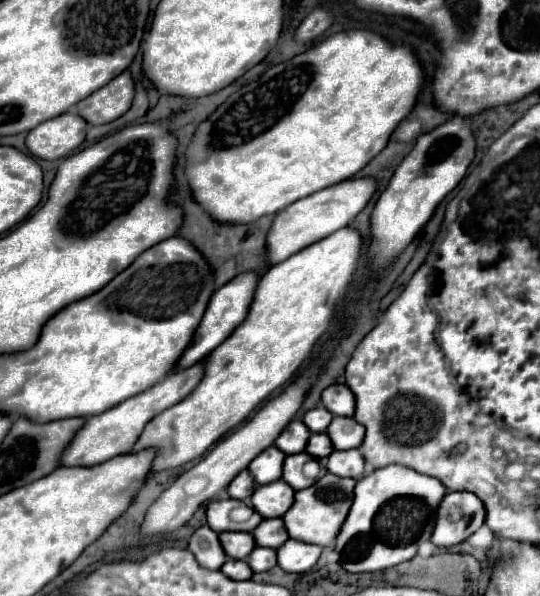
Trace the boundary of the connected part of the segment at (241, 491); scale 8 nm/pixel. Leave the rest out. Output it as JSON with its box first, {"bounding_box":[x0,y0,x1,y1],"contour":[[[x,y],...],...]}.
{"bounding_box":[228,469,256,499],"contour":[[[244,469],[240,475],[234,477],[234,481],[228,485],[228,493],[232,499],[248,499],[254,491],[256,483],[254,483],[254,477]]]}

